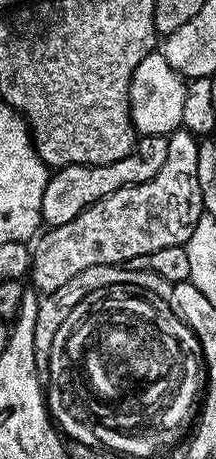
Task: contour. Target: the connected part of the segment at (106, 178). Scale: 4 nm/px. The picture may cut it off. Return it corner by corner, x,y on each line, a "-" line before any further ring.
143,135
138,138
130,155
114,163
98,167
63,167
54,170
47,181
47,189
43,189
42,224
46,228
67,225
67,221
75,221
75,217
95,201
124,187
151,181
155,173
163,169
163,161
167,161
168,144
166,136

